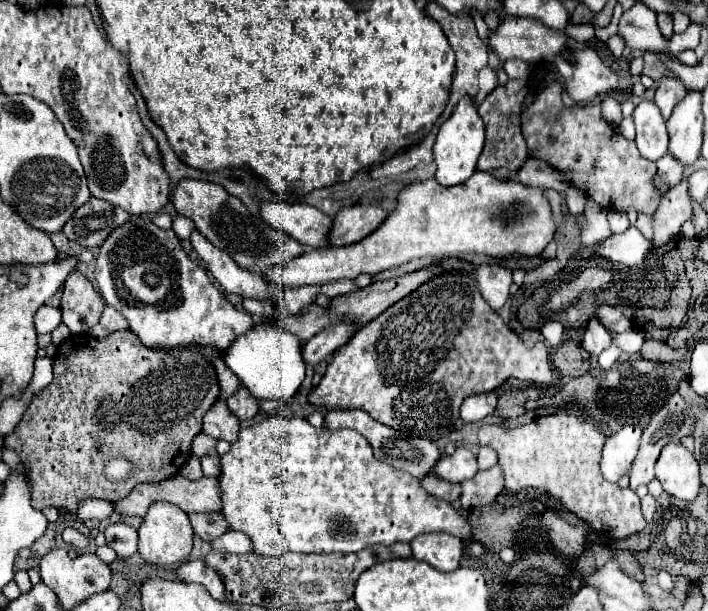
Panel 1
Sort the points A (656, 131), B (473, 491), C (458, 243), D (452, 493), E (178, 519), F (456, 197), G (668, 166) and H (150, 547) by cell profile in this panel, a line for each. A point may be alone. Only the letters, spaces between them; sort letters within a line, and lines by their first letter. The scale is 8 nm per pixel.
A
B
C F
D
E H
G

